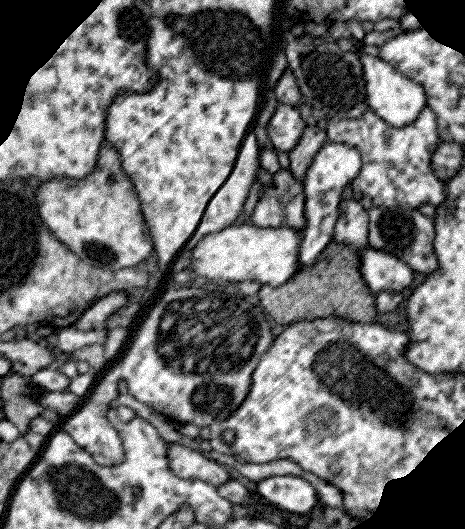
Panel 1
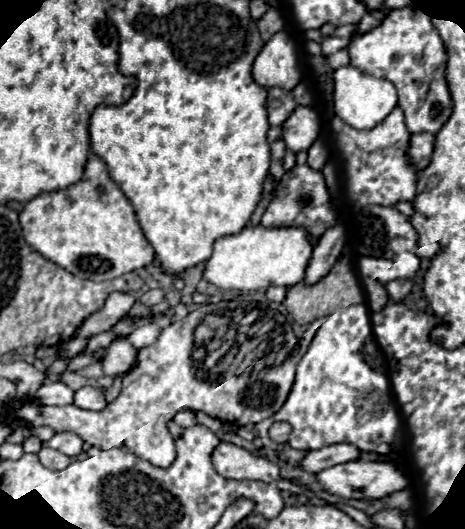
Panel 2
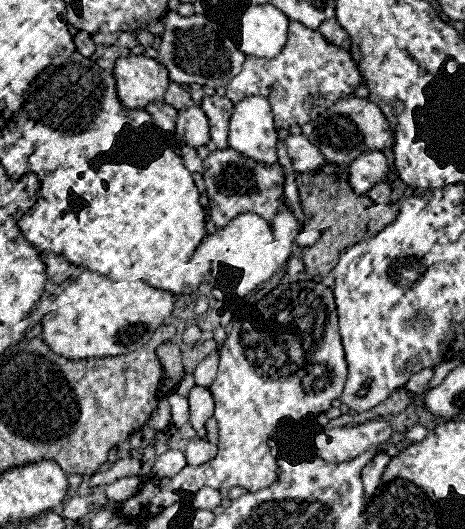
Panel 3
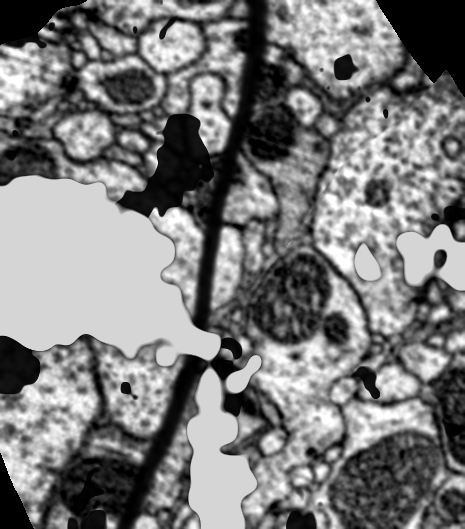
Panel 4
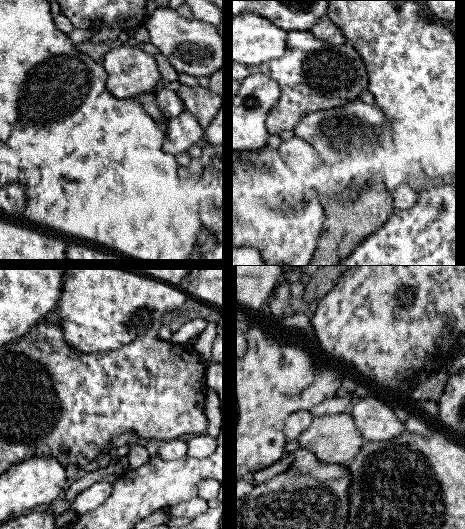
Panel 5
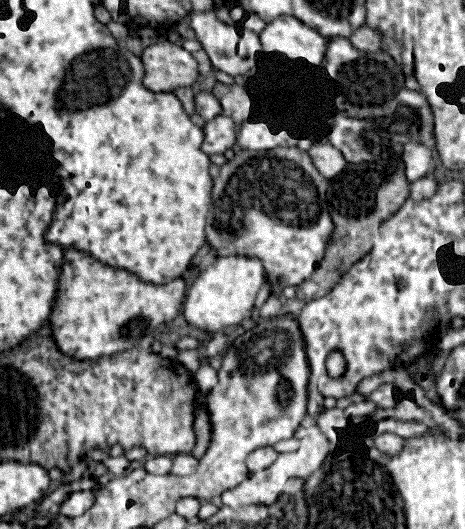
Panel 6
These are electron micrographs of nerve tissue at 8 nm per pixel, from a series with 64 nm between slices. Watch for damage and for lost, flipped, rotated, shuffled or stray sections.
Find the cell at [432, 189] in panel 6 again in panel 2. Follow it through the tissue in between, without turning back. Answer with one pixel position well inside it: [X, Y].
[398, 289]

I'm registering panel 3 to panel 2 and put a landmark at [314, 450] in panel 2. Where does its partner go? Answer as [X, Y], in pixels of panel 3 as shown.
[402, 388]

